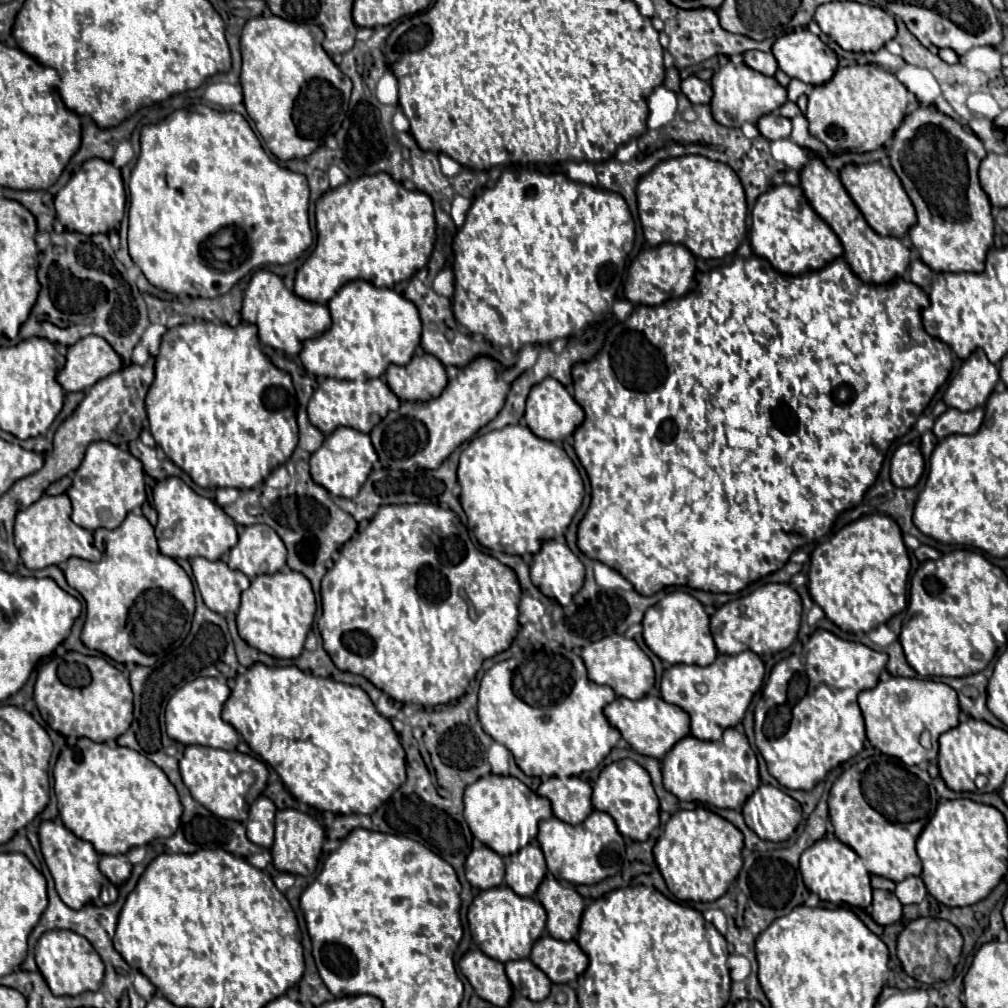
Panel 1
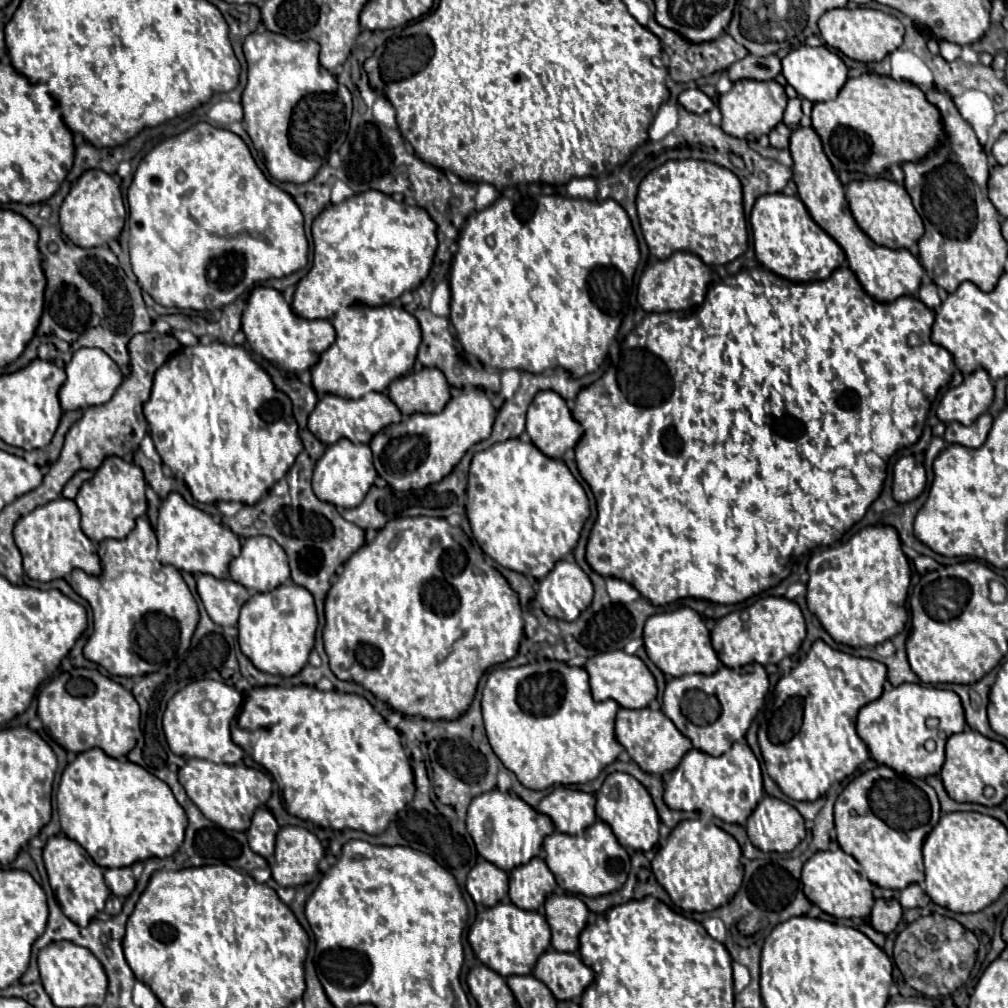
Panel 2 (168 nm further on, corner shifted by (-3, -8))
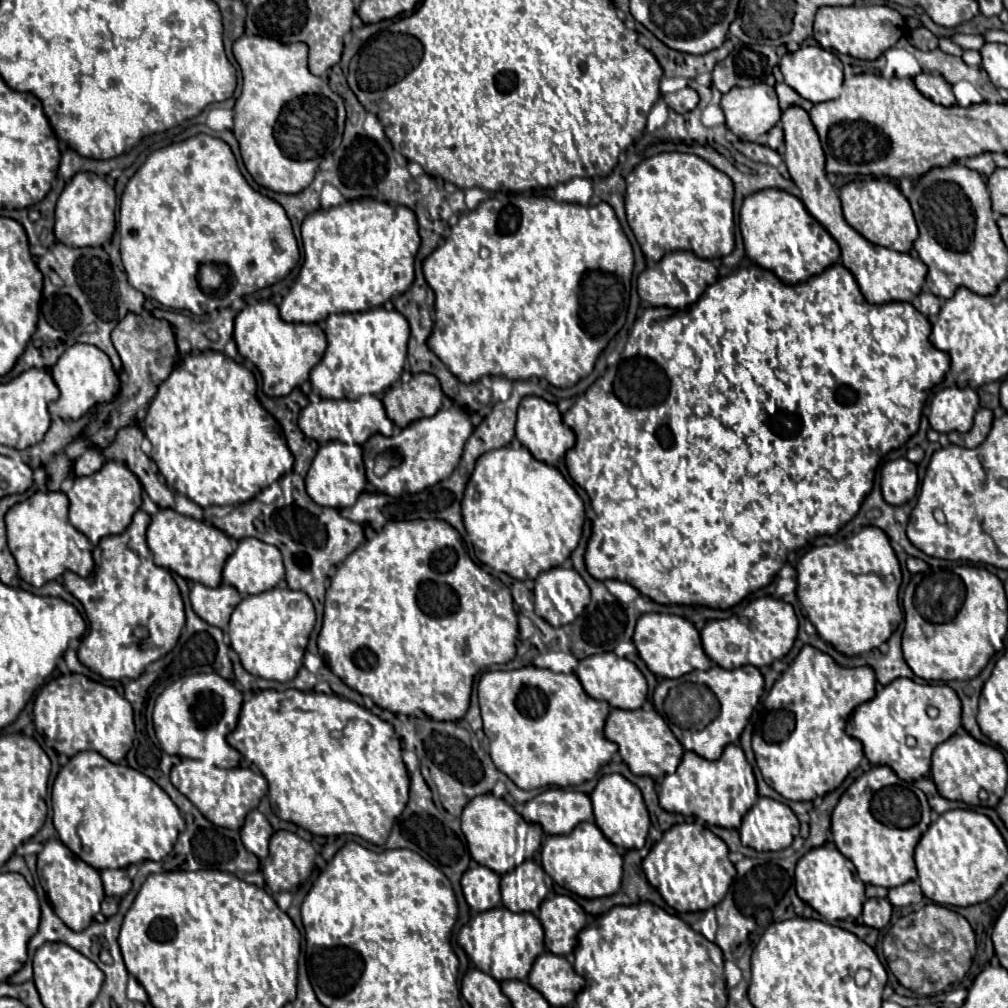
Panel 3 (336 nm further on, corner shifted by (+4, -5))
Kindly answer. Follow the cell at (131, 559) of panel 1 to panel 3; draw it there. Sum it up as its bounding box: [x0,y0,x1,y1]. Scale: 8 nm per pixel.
[62,511,186,679]

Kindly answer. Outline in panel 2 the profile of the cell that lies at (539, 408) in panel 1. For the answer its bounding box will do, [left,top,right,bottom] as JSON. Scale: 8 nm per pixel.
[527,392,583,460]

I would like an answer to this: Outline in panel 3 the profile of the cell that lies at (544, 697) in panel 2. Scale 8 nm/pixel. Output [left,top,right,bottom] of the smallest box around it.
[478,667,618,789]

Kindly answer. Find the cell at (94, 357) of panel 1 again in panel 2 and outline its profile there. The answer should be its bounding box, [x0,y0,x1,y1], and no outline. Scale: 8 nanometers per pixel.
[59,348,123,412]

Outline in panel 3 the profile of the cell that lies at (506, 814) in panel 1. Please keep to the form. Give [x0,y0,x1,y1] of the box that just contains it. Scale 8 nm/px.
[462,793,544,875]

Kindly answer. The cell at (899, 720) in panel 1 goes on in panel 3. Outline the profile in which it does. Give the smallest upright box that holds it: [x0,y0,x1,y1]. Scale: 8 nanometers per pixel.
[846,679,960,781]

